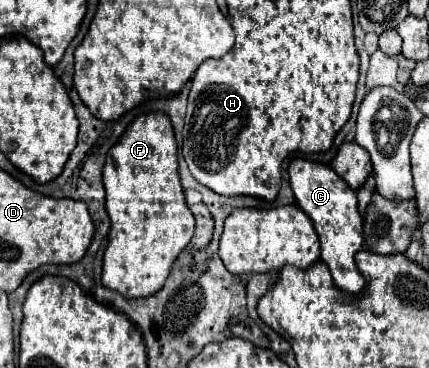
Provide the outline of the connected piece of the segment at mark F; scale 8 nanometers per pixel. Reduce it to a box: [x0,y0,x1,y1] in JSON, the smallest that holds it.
[103,113,195,299]

